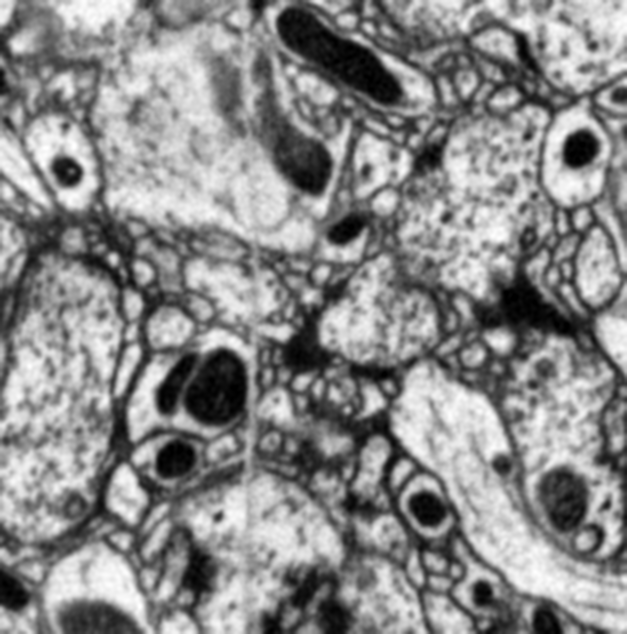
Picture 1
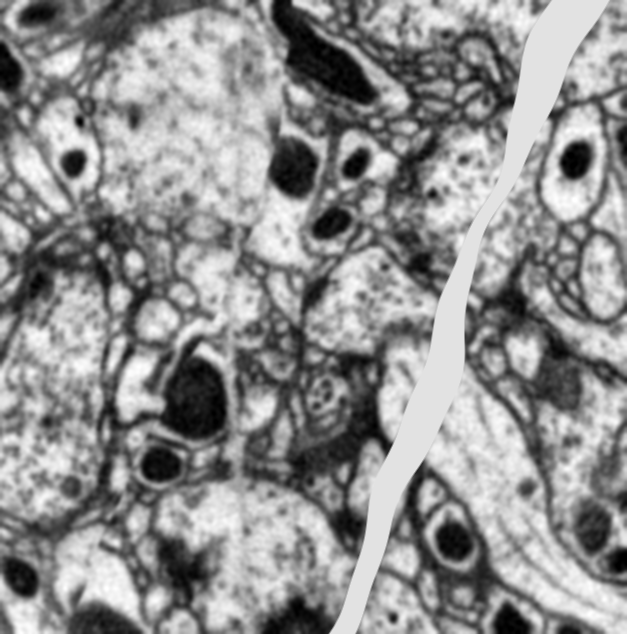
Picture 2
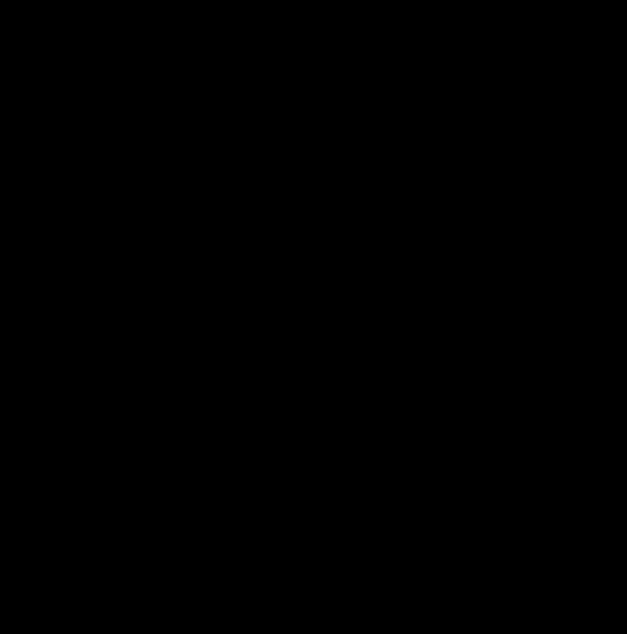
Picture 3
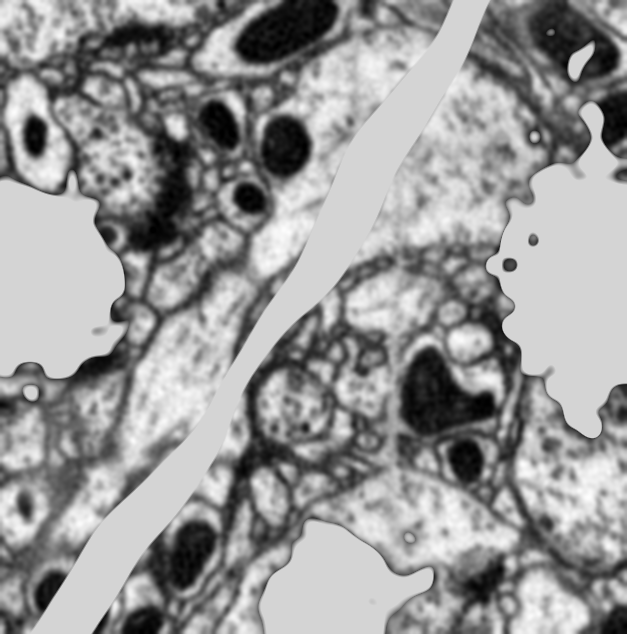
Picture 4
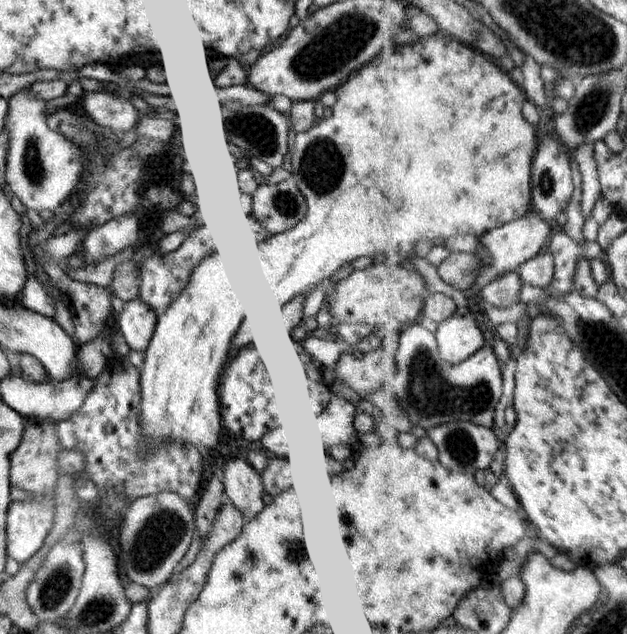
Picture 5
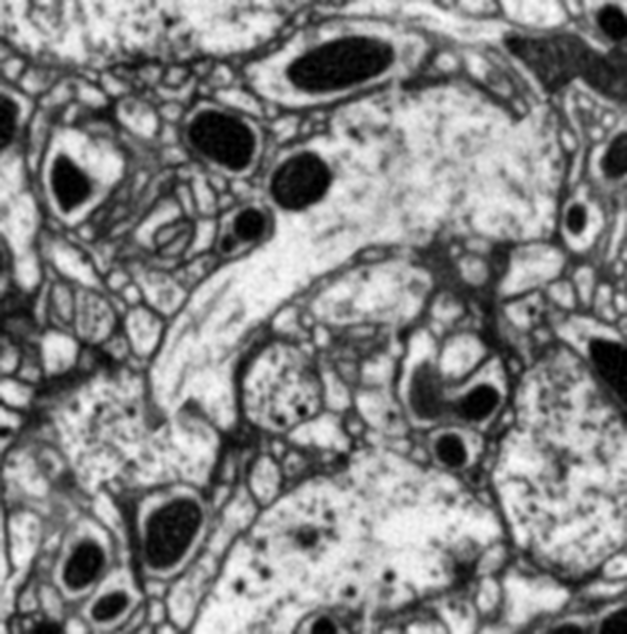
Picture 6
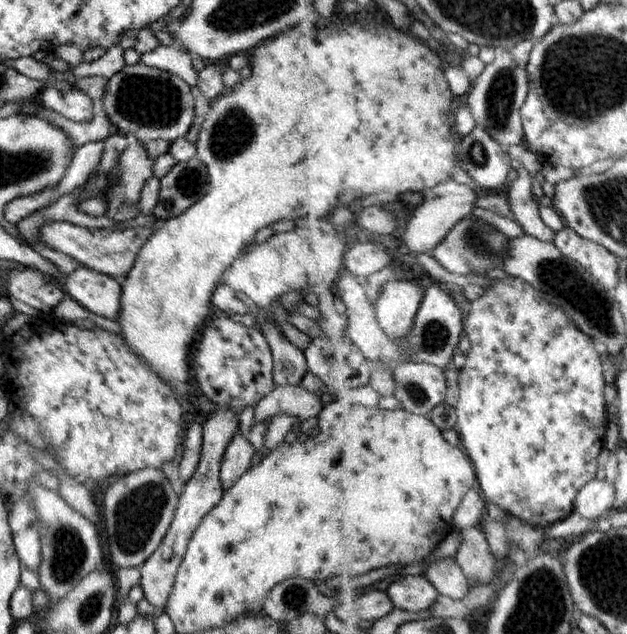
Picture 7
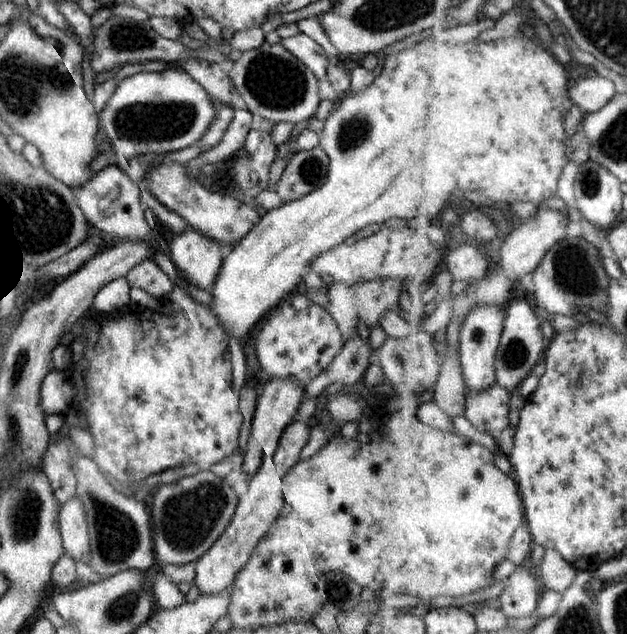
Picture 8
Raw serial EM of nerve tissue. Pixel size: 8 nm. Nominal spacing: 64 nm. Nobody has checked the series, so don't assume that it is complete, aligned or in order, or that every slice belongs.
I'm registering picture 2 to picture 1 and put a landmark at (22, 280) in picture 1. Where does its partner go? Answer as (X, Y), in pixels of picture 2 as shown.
(22, 277)

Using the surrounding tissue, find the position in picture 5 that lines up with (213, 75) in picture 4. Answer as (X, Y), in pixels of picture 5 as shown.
(259, 95)

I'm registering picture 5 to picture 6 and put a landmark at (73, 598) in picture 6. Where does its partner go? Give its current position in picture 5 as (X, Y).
(52, 612)

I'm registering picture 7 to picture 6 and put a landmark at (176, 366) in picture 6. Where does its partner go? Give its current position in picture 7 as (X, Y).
(144, 330)

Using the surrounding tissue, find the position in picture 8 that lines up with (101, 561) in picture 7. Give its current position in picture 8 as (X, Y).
(148, 553)

